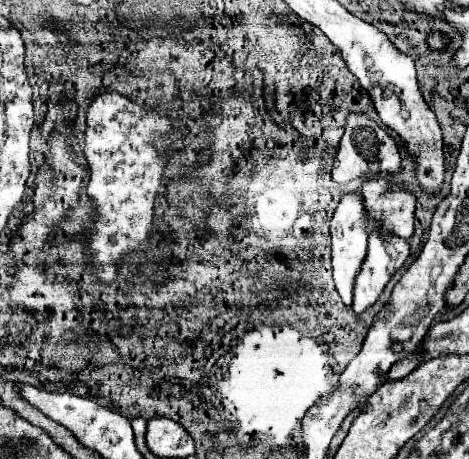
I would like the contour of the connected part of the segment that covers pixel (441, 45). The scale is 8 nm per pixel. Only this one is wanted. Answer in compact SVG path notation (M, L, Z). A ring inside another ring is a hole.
M431 29L429 39L427 39L427 45L433 51L443 51L443 49L447 49L451 45L451 39L447 39L439 29Z

